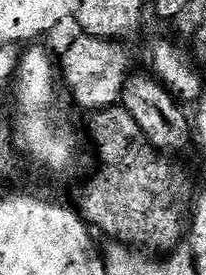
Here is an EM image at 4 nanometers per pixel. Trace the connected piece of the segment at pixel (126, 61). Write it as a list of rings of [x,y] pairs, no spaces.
[[[79,35],[60,59],[60,73],[75,99],[89,111],[110,108],[121,100],[132,69],[132,51],[125,42],[111,38]]]

